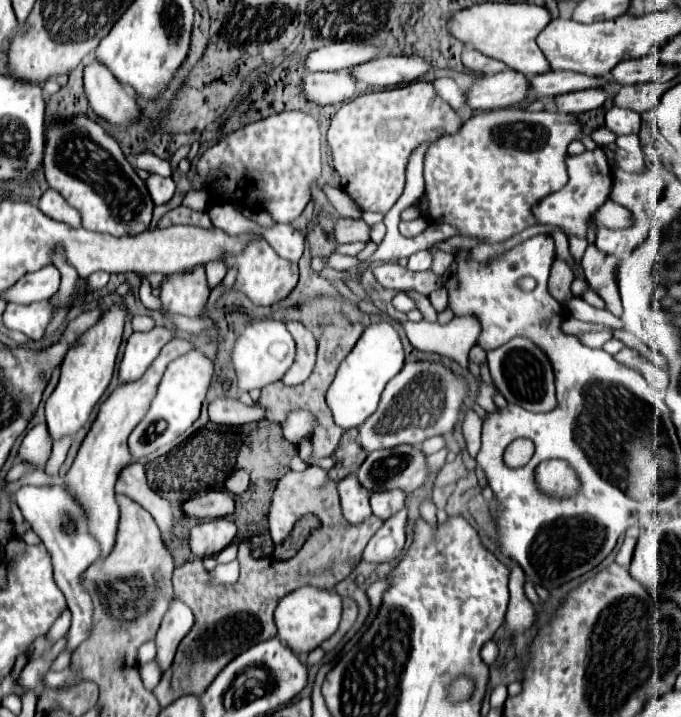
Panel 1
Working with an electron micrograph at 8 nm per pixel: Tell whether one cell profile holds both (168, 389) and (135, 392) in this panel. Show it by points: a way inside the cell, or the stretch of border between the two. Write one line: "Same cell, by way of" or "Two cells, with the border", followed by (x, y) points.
Two cells, with the border (129, 447), (127, 444), (128, 437), (134, 430), (134, 427), (146, 416), (168, 365), (174, 359), (189, 353), (195, 348)

